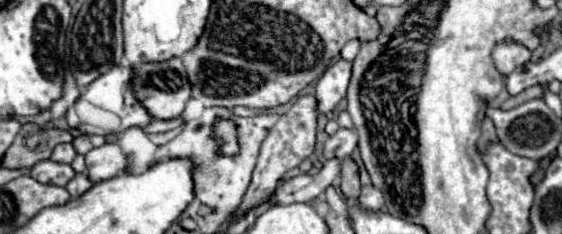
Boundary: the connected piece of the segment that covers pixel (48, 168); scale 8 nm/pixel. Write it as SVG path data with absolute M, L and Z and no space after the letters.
M40 160L30 168L30 176L42 184L65 187L76 172L69 164L60 164L54 160Z

